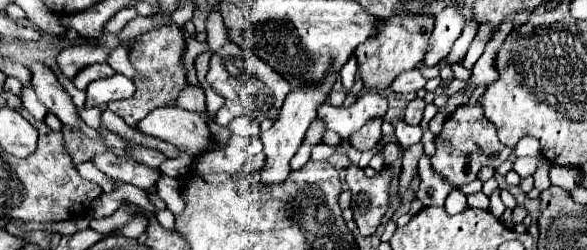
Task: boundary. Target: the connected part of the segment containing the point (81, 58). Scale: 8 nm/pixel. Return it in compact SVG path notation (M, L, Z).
M103 35L103 45L99 47L91 47L87 43L81 43L81 45L73 45L73 47L67 47L63 49L59 55L57 55L57 65L61 69L61 73L67 77L67 79L73 79L83 67L91 65L91 63L105 63L107 61L107 55L111 49L119 47L119 35Z

